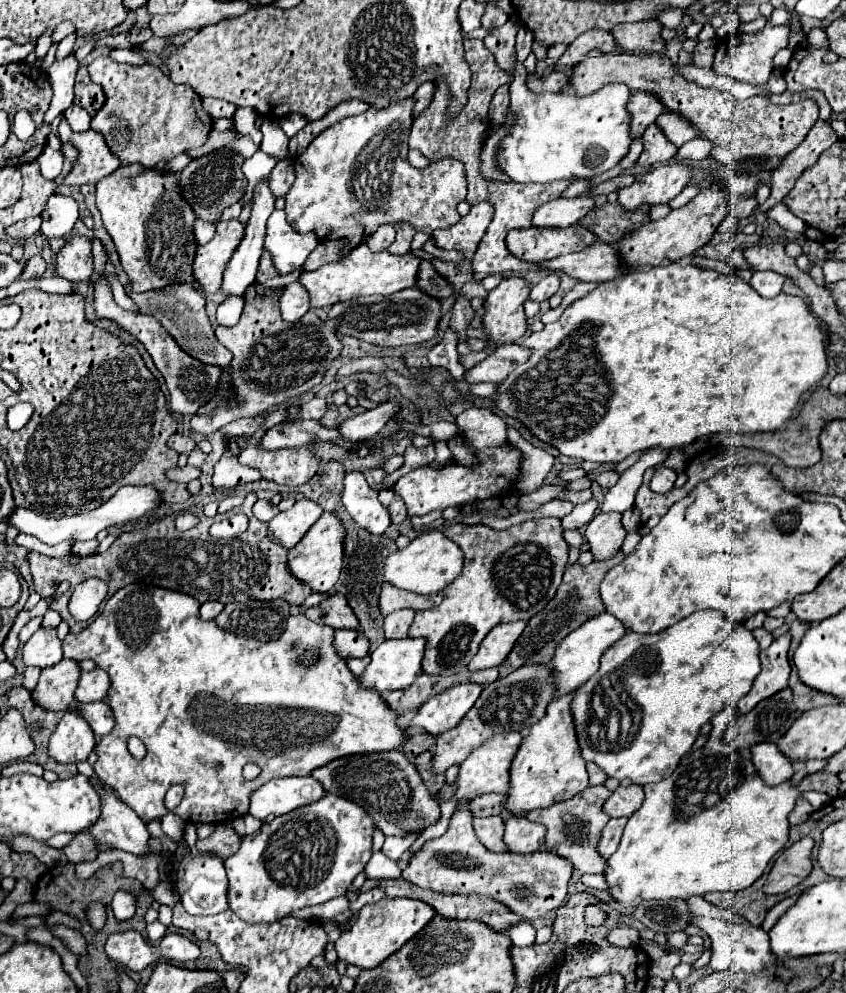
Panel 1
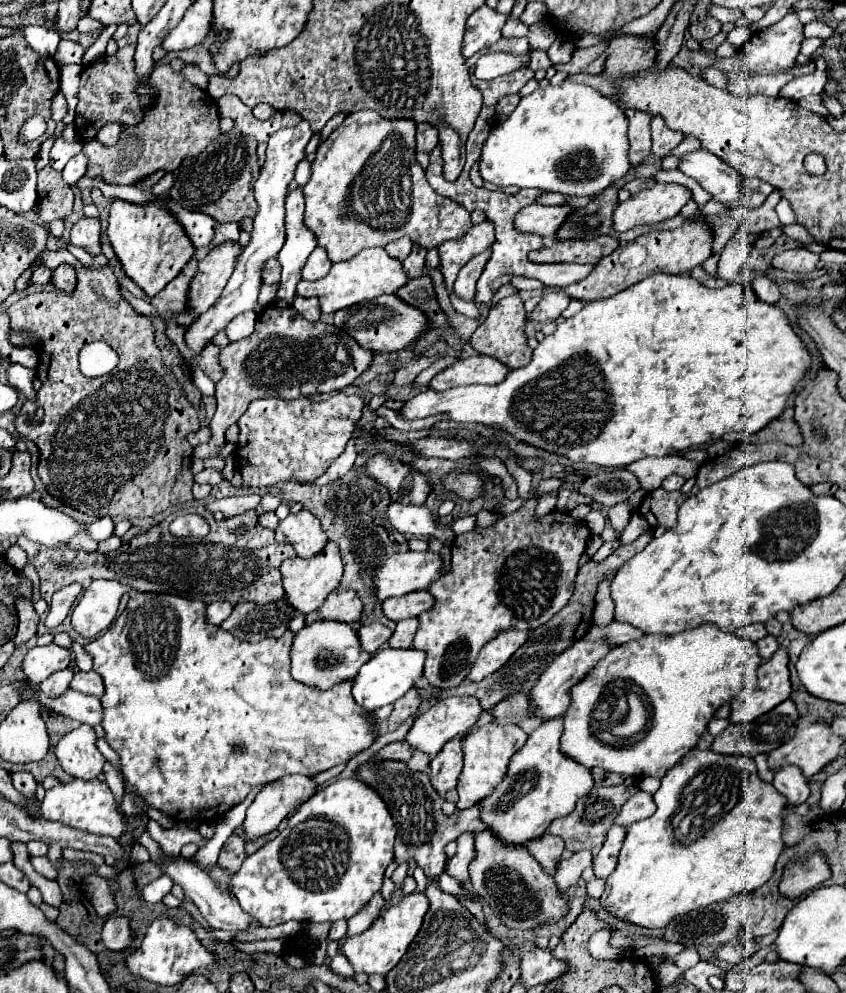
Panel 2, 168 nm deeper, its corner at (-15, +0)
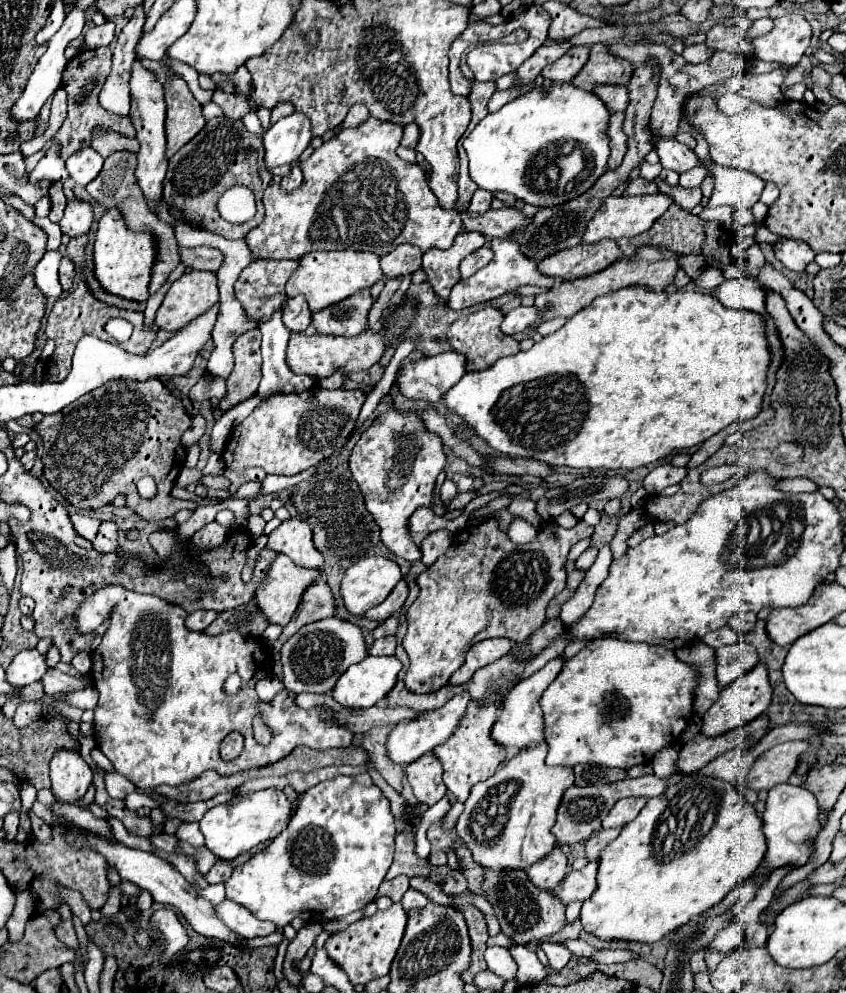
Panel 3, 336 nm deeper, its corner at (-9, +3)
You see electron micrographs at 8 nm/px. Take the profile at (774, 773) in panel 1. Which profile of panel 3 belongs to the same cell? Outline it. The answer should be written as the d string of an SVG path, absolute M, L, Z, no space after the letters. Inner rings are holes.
M788 782L774 786L768 792L766 810L762 812L762 832L766 836L768 850L764 854L764 860L762 860L760 868L748 880L752 880L752 878L758 876L760 878L758 886L762 886L776 868L784 868L784 866L800 868L800 866L808 864L808 860L810 860L810 856L814 852L816 836L820 832L818 814L820 814L818 802L816 802L814 794L810 794L806 788L802 788L802 786L790 786Z

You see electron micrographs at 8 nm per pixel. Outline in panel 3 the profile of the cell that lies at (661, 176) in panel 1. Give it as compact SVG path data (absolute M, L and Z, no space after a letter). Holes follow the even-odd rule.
M658 192L652 196L610 196L604 200L604 204L598 208L590 224L586 226L586 232L582 234L582 244L594 244L602 238L618 240L618 238L632 238L642 232L646 232L660 216L666 212L666 208L672 204L672 198Z

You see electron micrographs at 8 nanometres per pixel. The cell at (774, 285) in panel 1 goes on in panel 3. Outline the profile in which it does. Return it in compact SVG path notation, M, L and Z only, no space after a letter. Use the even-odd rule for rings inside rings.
M754 278L726 280L716 288L714 298L726 308L740 308L740 310L760 314L764 324L768 320L768 314L764 308L764 290Z

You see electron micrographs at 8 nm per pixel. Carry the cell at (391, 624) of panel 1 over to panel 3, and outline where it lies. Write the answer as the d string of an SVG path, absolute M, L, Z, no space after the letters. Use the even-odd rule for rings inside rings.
M388 636L388 638L378 638L372 648L368 650L368 654L372 656L392 656L396 650L396 638Z

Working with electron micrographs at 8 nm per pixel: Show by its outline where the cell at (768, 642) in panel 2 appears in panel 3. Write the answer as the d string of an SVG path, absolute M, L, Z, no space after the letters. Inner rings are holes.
M730 644L716 650L716 682L718 688L730 686L734 680L750 672L758 664L758 656L750 644Z

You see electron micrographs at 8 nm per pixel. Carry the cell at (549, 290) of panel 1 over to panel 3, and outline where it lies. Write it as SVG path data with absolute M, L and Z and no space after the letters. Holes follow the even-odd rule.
M518 306L514 310L510 310L506 316L504 316L504 322L500 326L500 330L508 336L512 334L518 334L518 332L524 332L534 320L538 318L538 312L534 306L526 308L526 306Z

